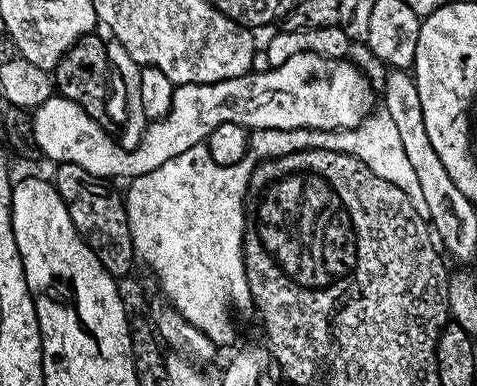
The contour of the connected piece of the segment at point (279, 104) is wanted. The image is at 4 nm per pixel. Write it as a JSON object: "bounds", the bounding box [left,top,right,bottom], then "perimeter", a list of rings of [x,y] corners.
{"bounds":[31,53,374,179],"perimeter":[[[300,53],[291,55],[287,63],[266,68],[266,73],[247,72],[242,77],[223,79],[215,83],[202,85],[178,85],[174,88],[171,107],[167,115],[157,121],[146,124],[141,142],[134,149],[125,149],[120,140],[113,137],[101,126],[96,117],[87,115],[79,103],[71,103],[65,97],[52,95],[41,106],[31,113],[31,141],[53,160],[53,163],[75,163],[75,167],[83,167],[91,175],[102,179],[125,177],[132,179],[142,177],[155,167],[163,167],[167,159],[175,159],[175,155],[183,155],[187,147],[202,144],[219,127],[219,123],[239,123],[246,129],[353,129],[362,125],[374,112],[373,89],[369,81],[350,64],[351,61],[339,57],[323,57],[319,53]]]}

